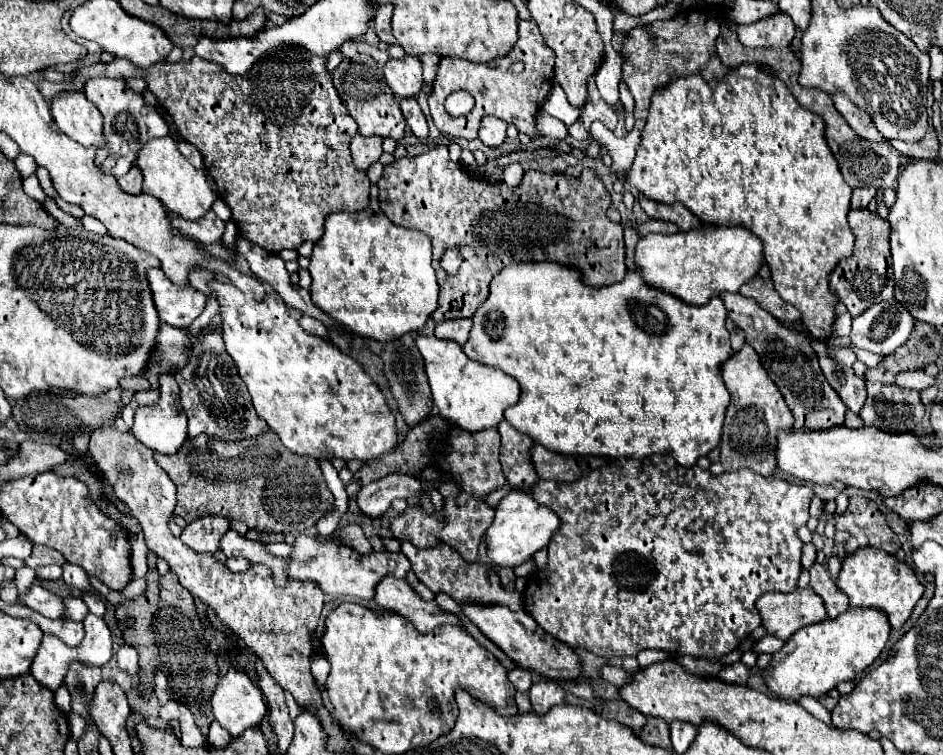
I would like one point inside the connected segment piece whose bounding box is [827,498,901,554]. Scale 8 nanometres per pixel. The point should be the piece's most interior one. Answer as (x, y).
(867, 524)

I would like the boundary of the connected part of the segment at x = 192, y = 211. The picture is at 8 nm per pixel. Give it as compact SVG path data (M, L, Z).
M171 136L149 140L139 152L139 158L135 164L143 172L143 192L159 198L171 212L177 212L185 220L201 220L205 212L211 210L213 202L219 198L217 188L213 184L213 178L207 176L207 170L193 168L177 150L177 144Z

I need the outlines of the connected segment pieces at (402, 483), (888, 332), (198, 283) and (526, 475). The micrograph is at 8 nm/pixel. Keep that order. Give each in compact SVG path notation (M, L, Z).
M385 476L379 482L367 484L357 494L359 508L365 516L383 516L395 498L413 498L425 492L421 480L413 476Z
M885 300L853 318L851 344L875 354L893 354L913 334L915 320L897 300Z
M195 266L195 268L191 268L189 281L190 284L193 284L193 288L197 288L199 292L211 296L211 292L209 292L209 282L214 279L214 276L215 275L211 274L211 272L203 272L202 268Z
M505 420L499 422L497 430L501 434L501 466L507 482L523 490L531 488L539 480L531 460L531 446L535 442Z

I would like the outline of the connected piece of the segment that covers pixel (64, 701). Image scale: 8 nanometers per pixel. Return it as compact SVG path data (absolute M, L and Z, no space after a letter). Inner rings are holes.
M65 682L55 690L55 704L57 704L57 708L61 712L69 714L69 710L71 710L71 698L69 698L69 690L67 690Z

